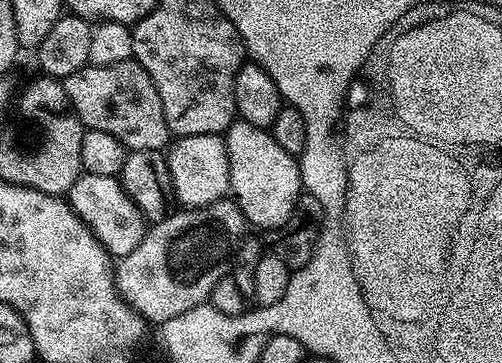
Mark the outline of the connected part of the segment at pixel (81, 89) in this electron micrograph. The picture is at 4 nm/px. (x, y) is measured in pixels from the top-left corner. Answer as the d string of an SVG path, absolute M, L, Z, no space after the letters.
M131 58L118 65L87 65L62 79L72 112L90 131L110 133L128 151L164 151L170 143L166 113L162 113L162 97L150 81L150 73Z

